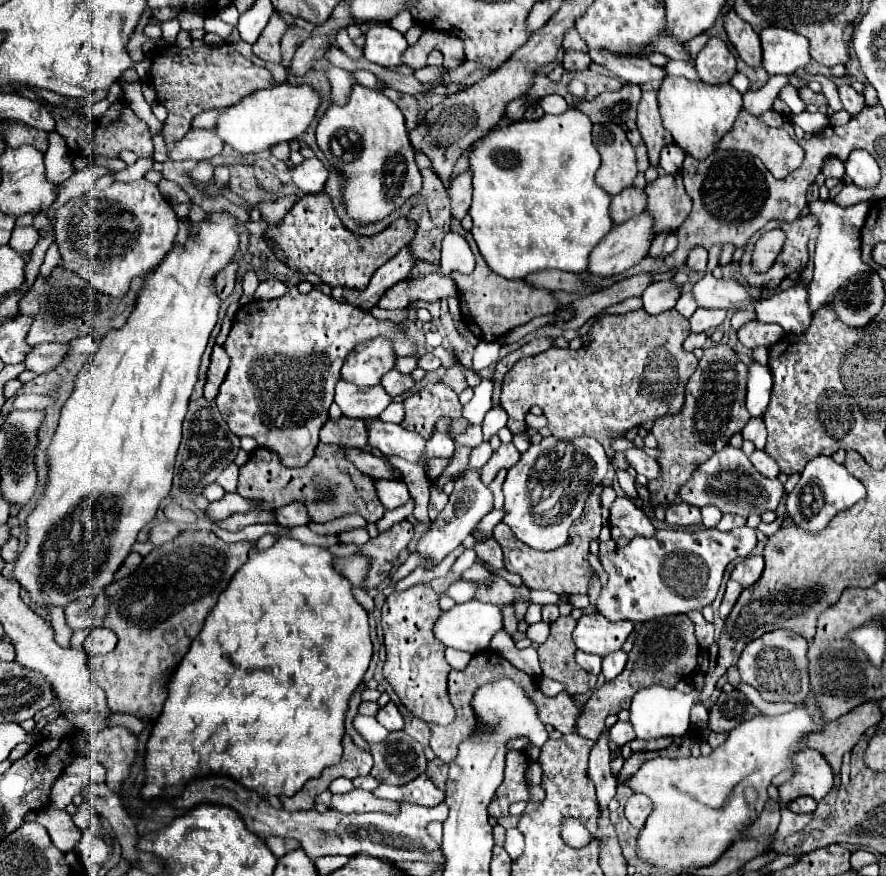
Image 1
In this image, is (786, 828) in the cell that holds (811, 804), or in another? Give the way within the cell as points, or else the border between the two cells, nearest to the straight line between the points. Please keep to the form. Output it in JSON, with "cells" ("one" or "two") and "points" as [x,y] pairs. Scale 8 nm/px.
{"cells":"two","points":[[786,805],[791,811],[793,811],[793,813],[814,814]]}

